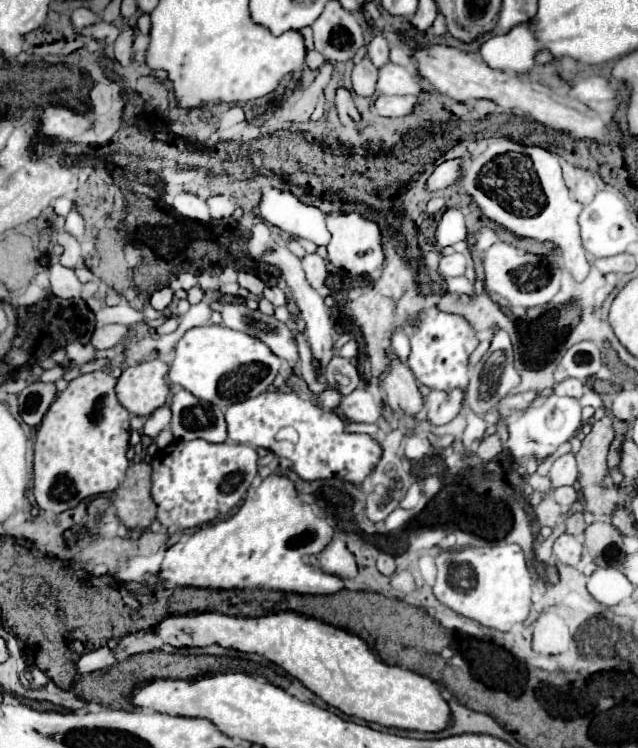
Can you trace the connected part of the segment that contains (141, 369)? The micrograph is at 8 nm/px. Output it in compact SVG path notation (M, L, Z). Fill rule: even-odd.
M146 360L138 366L126 368L116 384L120 404L136 416L150 416L166 404L170 394L166 374L168 364L162 360Z

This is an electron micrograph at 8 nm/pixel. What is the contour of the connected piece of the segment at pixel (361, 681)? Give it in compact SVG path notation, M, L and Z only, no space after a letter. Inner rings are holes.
M290 610L272 612L258 618L240 618L220 612L194 612L168 616L150 628L150 634L160 636L164 642L174 646L190 644L192 638L198 638L202 646L220 644L240 652L256 652L282 666L326 704L364 722L418 732L440 732L444 726L448 726L448 702L444 702L440 684L400 666L388 666L360 636L312 616Z

